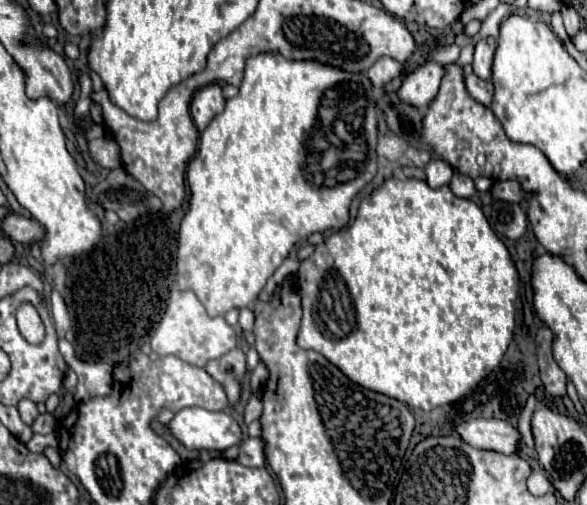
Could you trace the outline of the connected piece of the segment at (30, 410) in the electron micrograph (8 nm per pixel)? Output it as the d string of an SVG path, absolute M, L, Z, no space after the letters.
M22 399L18 403L18 411L20 411L20 417L24 423L30 425L30 421L34 421L38 417L38 409L36 409L36 403L30 401L30 399Z

